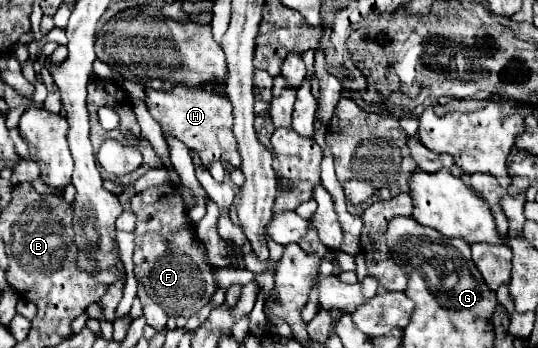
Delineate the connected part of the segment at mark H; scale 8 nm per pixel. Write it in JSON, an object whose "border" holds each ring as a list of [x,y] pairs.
{"border":[[[177,84],[171,90],[145,90],[145,104],[149,114],[161,124],[163,136],[173,136],[181,140],[189,150],[195,150],[201,164],[207,168],[211,162],[227,162],[233,168],[241,166],[241,156],[237,152],[237,142],[233,136],[233,114],[231,104],[225,96],[217,92],[209,92],[203,88],[189,88],[185,84]]]}

